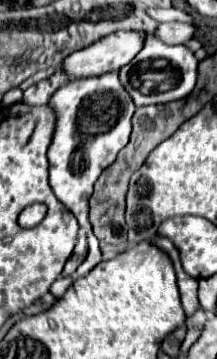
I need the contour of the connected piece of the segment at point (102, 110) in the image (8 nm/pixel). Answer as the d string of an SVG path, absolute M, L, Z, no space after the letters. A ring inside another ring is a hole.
M112 71L98 77L72 79L52 95L50 105L54 105L54 111L58 113L54 141L48 149L50 187L60 203L64 203L74 213L80 229L86 229L88 253L76 270L82 277L103 260L99 240L89 222L90 195L100 173L114 163L118 151L128 143L134 103L128 91L122 87L118 73Z

